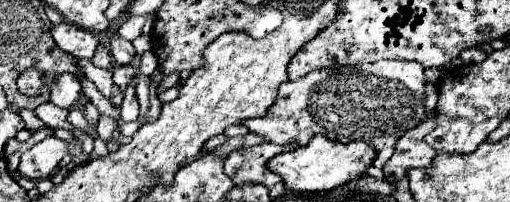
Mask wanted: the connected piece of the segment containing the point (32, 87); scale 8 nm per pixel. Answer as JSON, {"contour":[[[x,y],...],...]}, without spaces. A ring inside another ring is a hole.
{"contour":[[[26,70],[20,78],[18,78],[18,88],[22,94],[28,96],[36,96],[40,92],[40,86],[44,84],[44,78],[38,70]]]}

